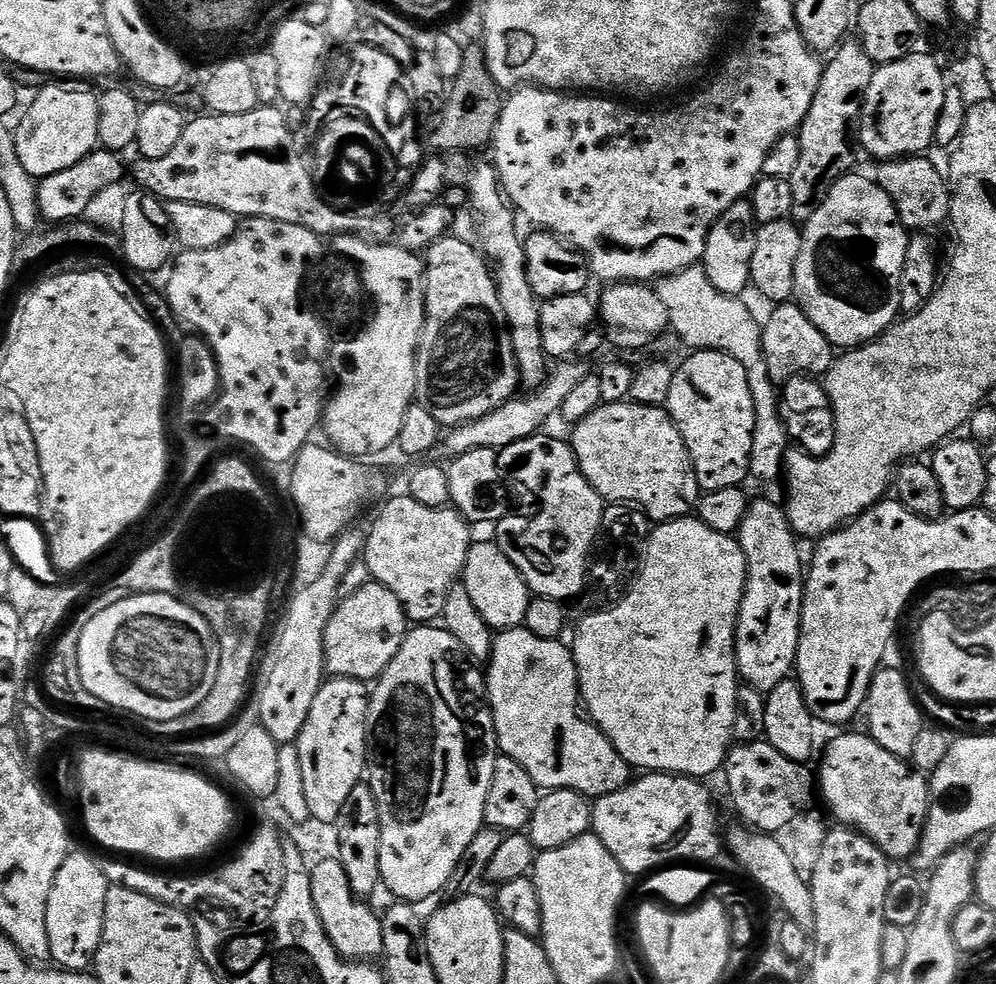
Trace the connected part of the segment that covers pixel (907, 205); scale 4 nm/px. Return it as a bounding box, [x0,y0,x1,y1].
[874,155,952,232]

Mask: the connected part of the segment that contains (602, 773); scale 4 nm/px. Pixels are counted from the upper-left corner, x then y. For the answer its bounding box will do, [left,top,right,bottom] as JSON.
[486,626,633,798]

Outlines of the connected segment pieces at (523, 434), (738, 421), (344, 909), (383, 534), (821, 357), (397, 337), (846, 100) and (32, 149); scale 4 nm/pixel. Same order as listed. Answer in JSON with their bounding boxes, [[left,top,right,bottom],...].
[[442,362,590,458],[666,350,754,493],[310,860,383,962],[362,494,474,625],[762,302,834,386],[322,235,424,458],[790,38,877,226],[15,82,100,177]]

